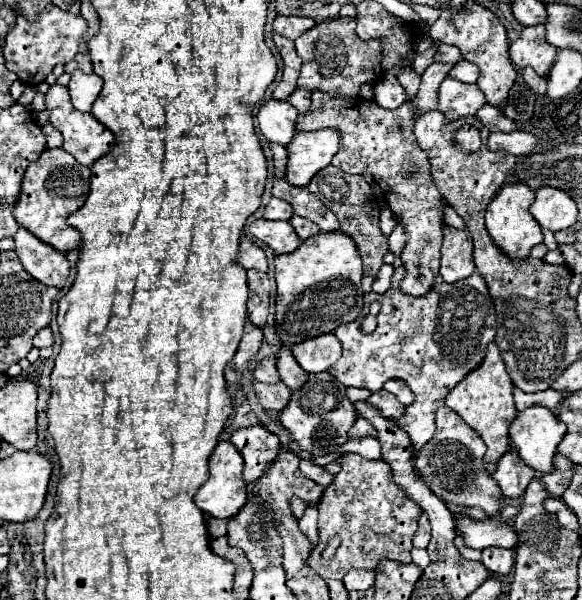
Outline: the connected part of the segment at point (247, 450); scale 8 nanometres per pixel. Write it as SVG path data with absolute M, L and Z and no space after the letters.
M259 424L233 432L231 442L245 460L243 480L247 486L255 486L255 482L265 476L269 464L277 458L277 448L281 448L279 438Z

